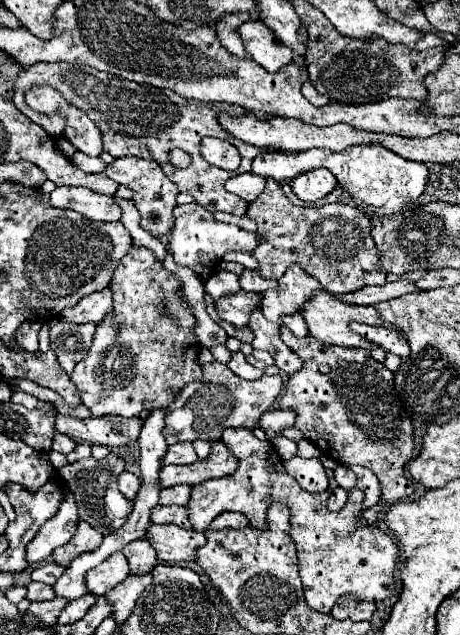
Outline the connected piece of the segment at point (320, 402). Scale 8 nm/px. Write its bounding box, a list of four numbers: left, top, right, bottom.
[280,328,414,526]

